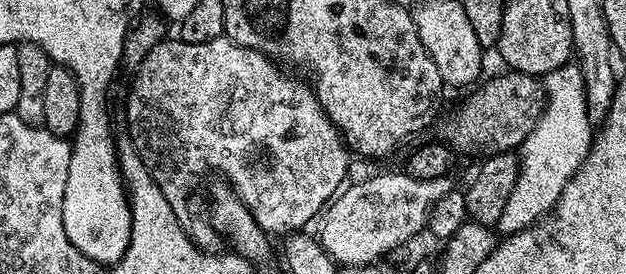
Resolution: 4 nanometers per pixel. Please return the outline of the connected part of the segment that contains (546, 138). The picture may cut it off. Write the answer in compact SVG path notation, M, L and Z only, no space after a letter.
M567 63L546 74L546 109L536 127L532 127L532 135L528 135L520 147L518 178L512 195L508 195L508 210L534 209L535 218L545 217L588 155L592 144L592 126L588 119L582 70L581 64Z

